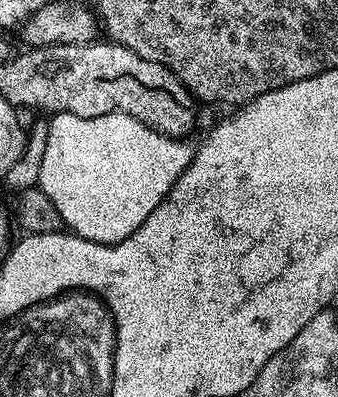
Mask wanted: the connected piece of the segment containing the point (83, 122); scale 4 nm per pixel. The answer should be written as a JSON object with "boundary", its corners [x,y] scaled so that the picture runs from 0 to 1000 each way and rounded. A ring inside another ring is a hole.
{"boundary":[[[169,285],[145,300],[139,375],[127,375],[127,416],[109,448],[121,484],[157,509],[183,564],[213,589],[284,612],[349,612],[476,514],[518,456],[571,403],[574,363],[547,345],[485,340],[364,285],[328,285],[305,295],[222,295]]]}

